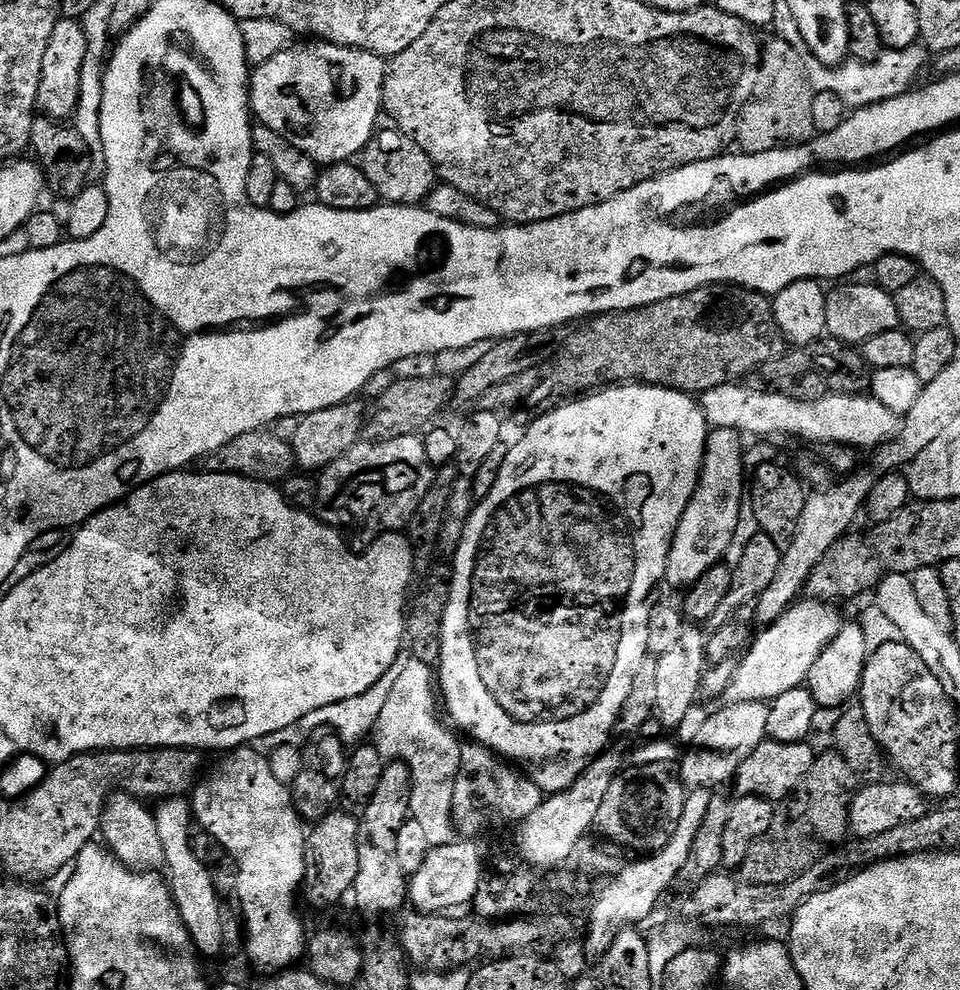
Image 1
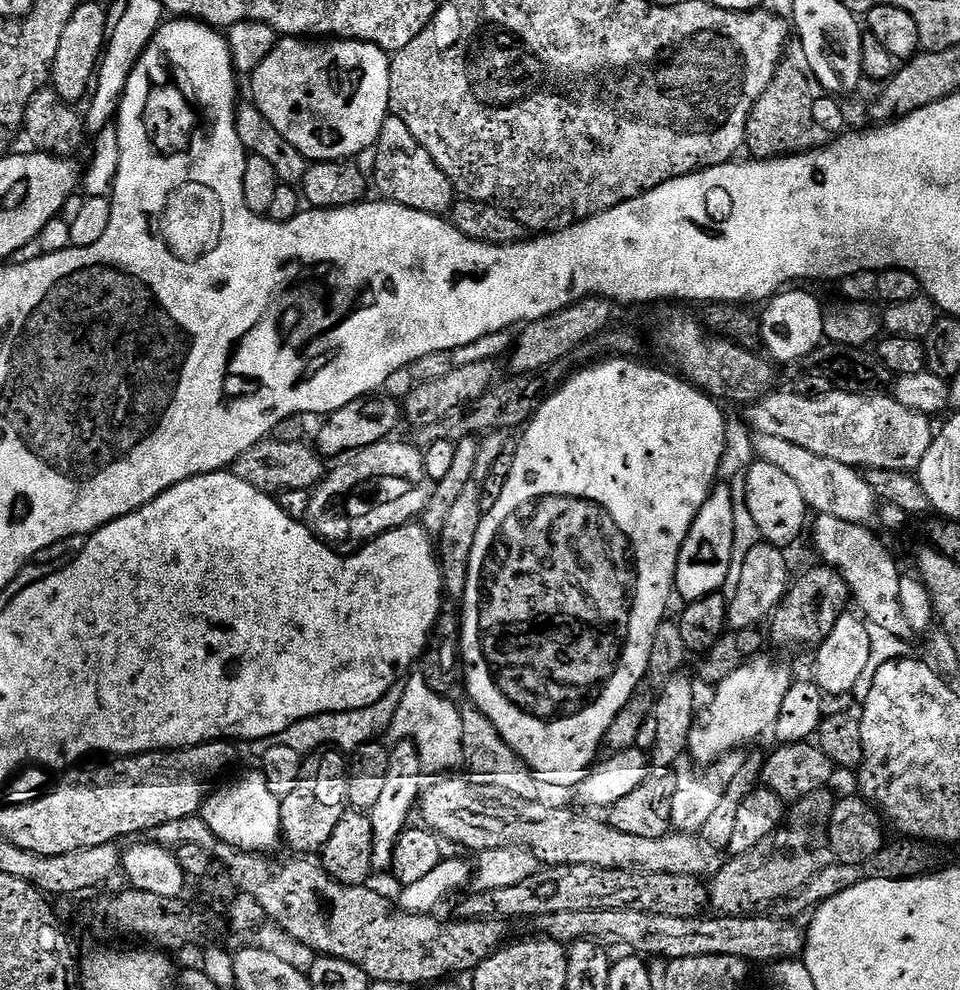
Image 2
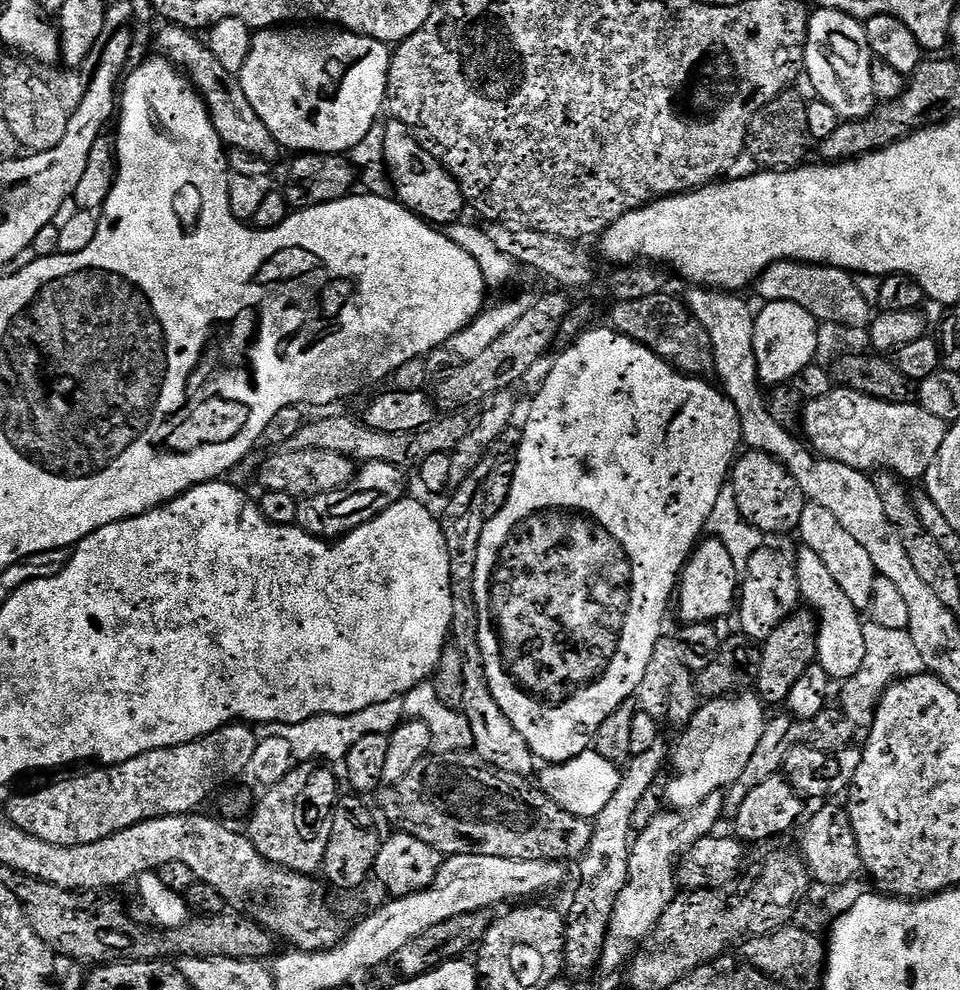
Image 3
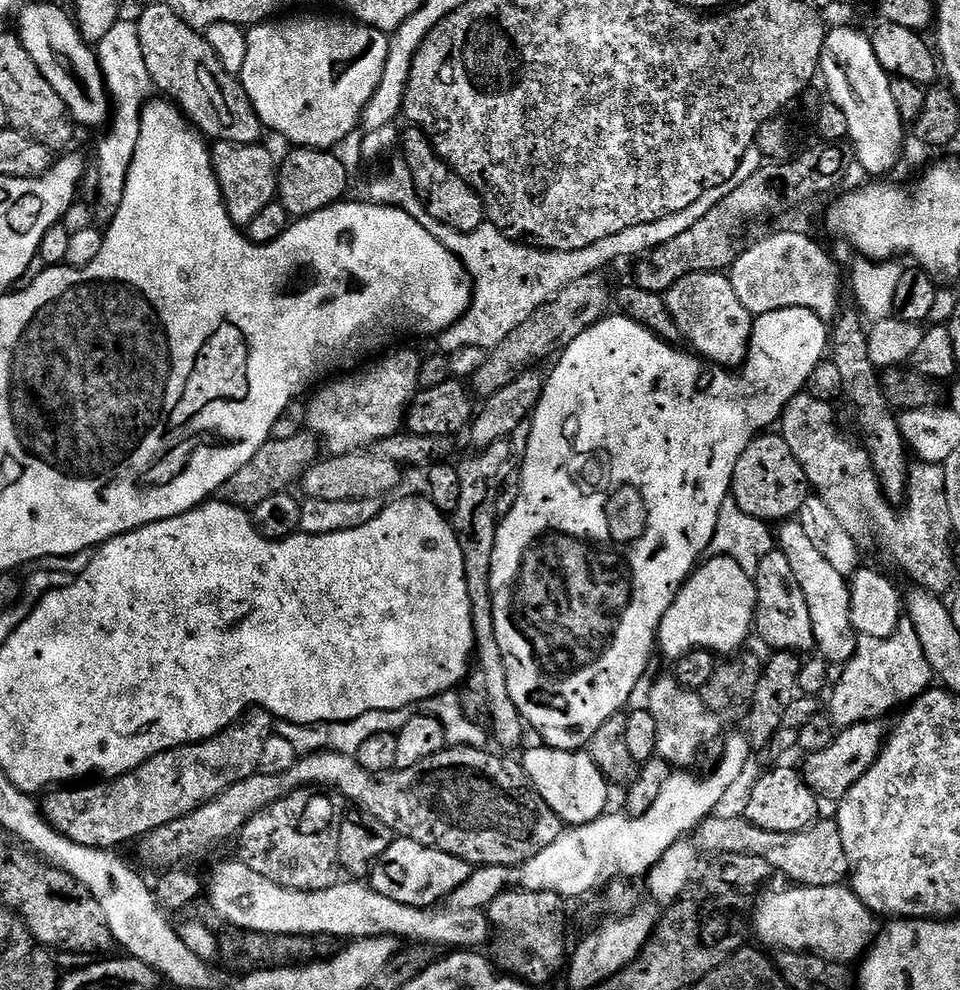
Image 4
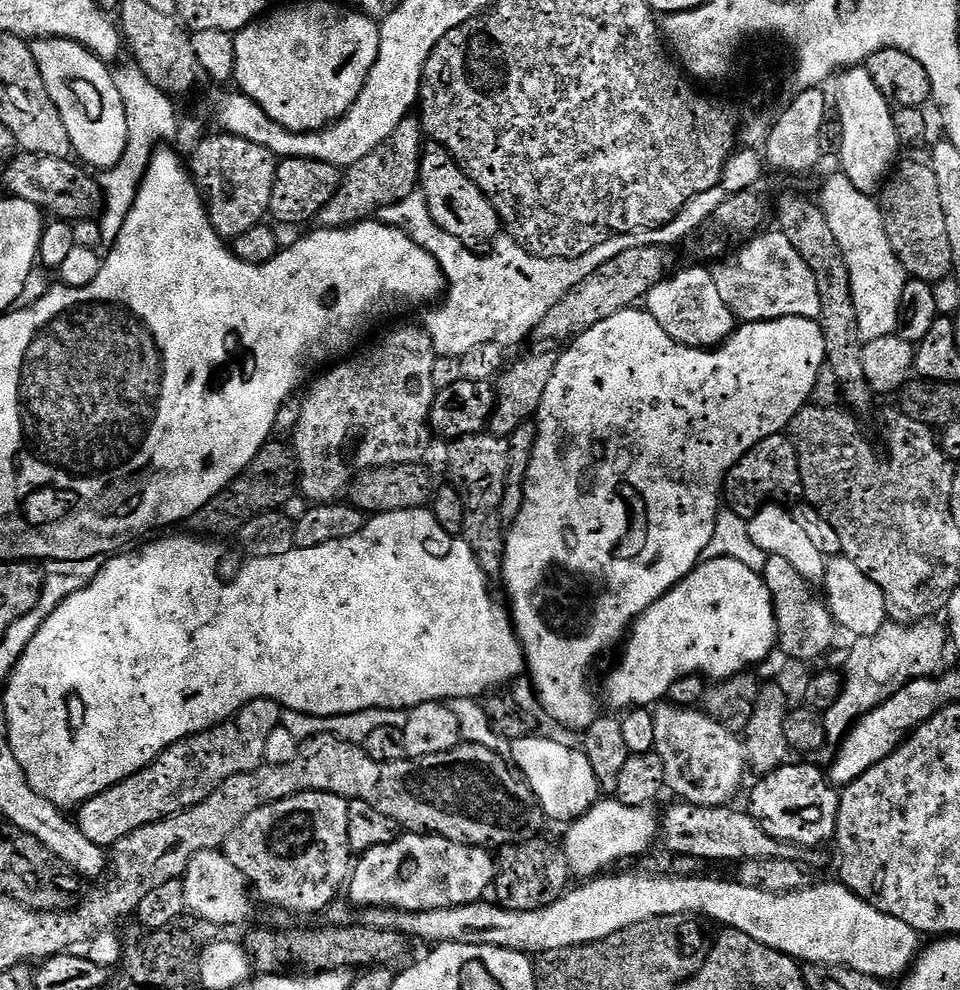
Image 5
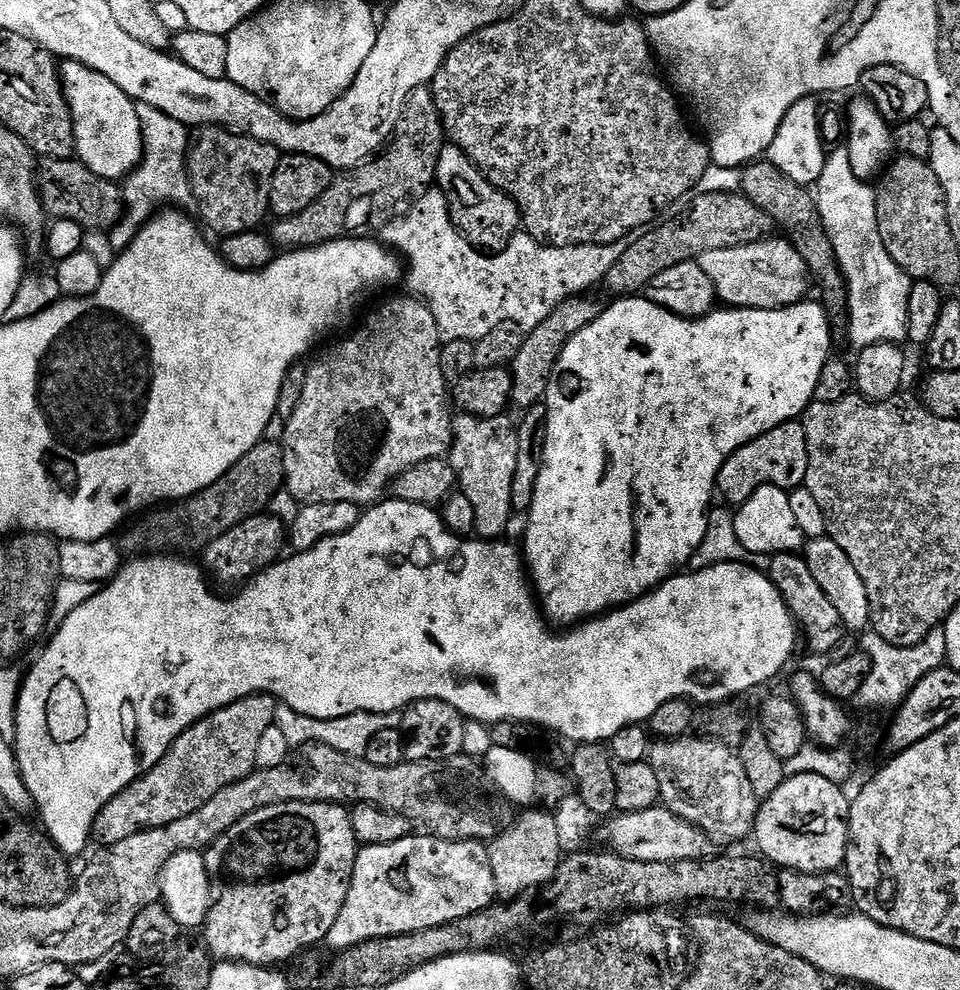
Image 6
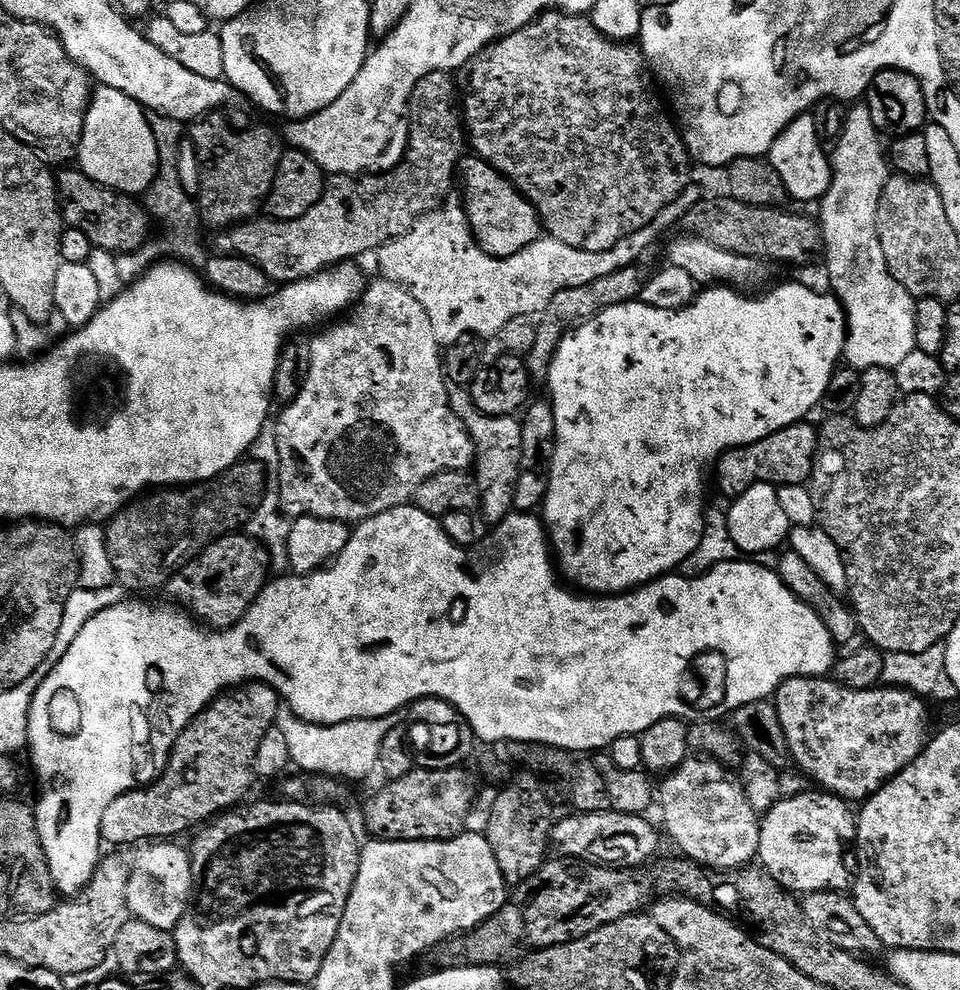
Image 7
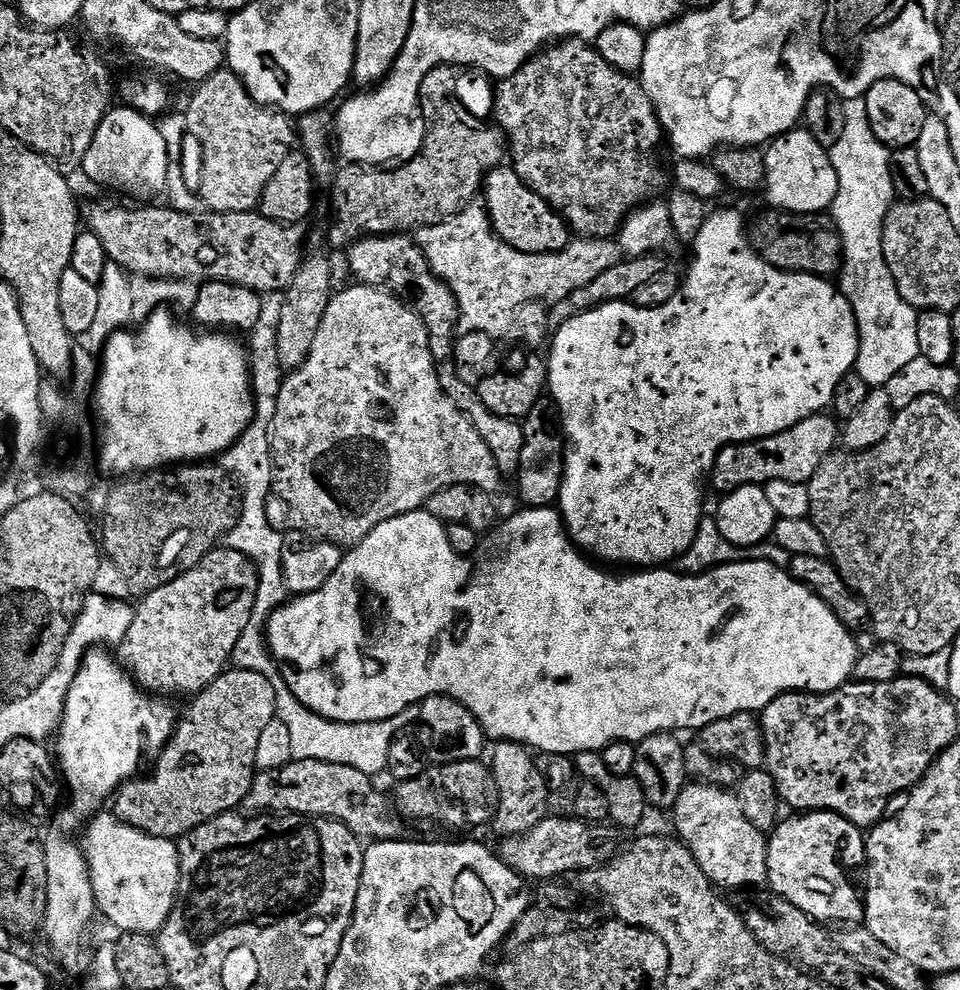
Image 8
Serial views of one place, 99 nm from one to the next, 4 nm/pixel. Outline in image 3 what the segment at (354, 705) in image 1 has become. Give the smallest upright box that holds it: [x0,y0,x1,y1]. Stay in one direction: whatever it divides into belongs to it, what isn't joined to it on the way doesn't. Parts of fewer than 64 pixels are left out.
[256,697,404,764]

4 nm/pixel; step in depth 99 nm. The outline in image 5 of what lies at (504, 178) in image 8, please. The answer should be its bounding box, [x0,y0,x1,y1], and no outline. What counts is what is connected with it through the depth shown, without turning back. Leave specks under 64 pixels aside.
[418,142,501,250]

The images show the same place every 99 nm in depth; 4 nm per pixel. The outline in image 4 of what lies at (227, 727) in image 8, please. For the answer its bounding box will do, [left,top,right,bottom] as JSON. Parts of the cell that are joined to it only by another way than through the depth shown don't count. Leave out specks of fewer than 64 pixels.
[42,706,274,849]

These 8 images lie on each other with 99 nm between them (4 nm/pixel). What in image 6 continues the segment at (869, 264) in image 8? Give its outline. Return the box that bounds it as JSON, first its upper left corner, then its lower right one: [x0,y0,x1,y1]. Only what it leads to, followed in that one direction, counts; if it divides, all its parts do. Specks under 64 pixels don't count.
[814,146,913,350]

